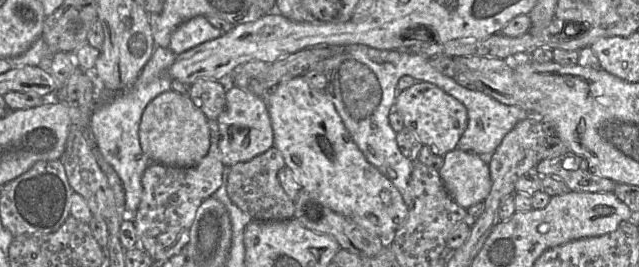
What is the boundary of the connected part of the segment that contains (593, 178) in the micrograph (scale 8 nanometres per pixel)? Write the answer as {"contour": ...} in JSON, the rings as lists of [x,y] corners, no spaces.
{"contour":[[[573,152],[540,161],[535,172],[561,179],[569,191],[613,192],[616,186],[614,181],[591,172],[587,160]]]}

